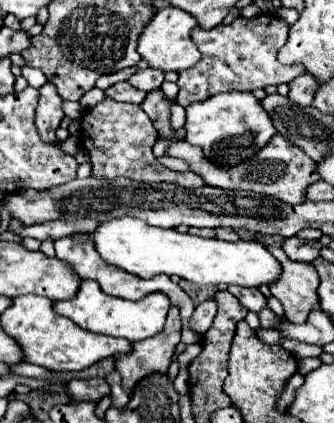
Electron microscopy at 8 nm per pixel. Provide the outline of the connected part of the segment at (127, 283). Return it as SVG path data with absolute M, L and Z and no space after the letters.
M70 234L70 236L64 236L64 238L58 238L58 240L54 242L54 248L56 248L56 258L70 262L70 264L74 266L74 270L78 272L80 278L96 280L96 282L100 284L100 288L102 288L104 294L120 296L120 298L126 298L126 300L140 300L140 298L144 298L144 296L150 294L150 292L164 292L164 294L168 294L168 298L172 300L172 304L178 306L178 310L180 310L180 318L182 318L182 344L194 344L194 342L200 342L202 336L196 334L196 332L192 332L192 330L188 328L188 318L192 316L194 302L192 302L190 296L188 296L178 284L174 284L168 276L160 274L160 276L150 278L150 280L136 278L134 274L128 274L128 272L120 270L118 266L112 266L112 264L104 262L104 260L100 258L100 254L96 254L96 246L94 246L92 242L74 242L74 240L72 240L72 234Z

